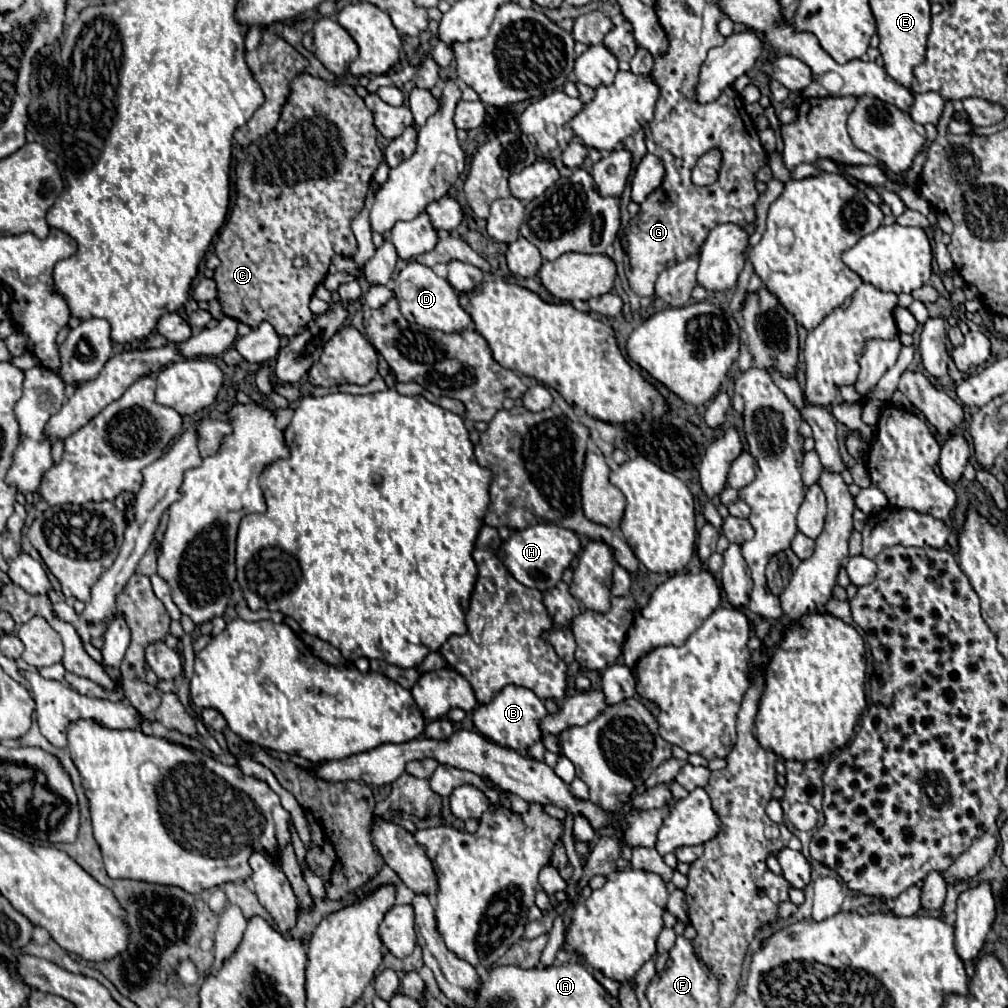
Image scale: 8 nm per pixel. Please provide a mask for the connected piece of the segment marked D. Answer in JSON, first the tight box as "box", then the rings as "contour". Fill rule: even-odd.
{"box":[395,262,473,334],"contour":[[[409,262],[407,268],[399,272],[395,280],[395,298],[399,300],[401,314],[409,322],[415,322],[419,326],[453,334],[453,332],[463,332],[473,324],[471,316],[461,308],[455,288],[445,278],[437,276],[429,266],[423,266],[419,262]]]}

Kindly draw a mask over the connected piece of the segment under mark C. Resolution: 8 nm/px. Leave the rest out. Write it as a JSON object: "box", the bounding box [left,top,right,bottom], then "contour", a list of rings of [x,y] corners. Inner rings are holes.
{"box":[213,72,383,338],"contour":[[[309,72],[291,80],[279,124],[271,134],[251,144],[245,158],[235,168],[235,208],[215,240],[215,254],[221,260],[221,266],[215,270],[213,280],[217,282],[219,302],[227,316],[249,324],[251,328],[257,328],[261,322],[271,322],[279,336],[287,338],[293,338],[307,326],[307,322],[311,322],[313,312],[309,310],[309,300],[317,284],[325,280],[335,250],[337,256],[345,258],[355,256],[357,252],[351,222],[363,210],[371,176],[383,162],[377,136],[379,130],[373,124],[371,110],[351,86],[331,86]],[[253,196],[259,196],[259,202],[249,200]],[[295,256],[303,256],[307,260],[303,268],[293,266]]]}

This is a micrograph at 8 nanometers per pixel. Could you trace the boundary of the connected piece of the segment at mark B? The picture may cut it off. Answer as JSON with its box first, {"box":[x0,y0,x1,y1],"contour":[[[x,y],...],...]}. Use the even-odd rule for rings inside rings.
{"box":[473,686,547,752],"contour":[[[505,686],[491,704],[483,704],[479,708],[475,708],[473,712],[473,722],[475,728],[489,740],[493,740],[495,744],[503,746],[503,748],[511,748],[517,752],[523,752],[525,748],[529,748],[531,744],[541,740],[541,730],[539,724],[541,720],[547,716],[547,710],[543,706],[543,702],[529,690],[523,686]]]}

